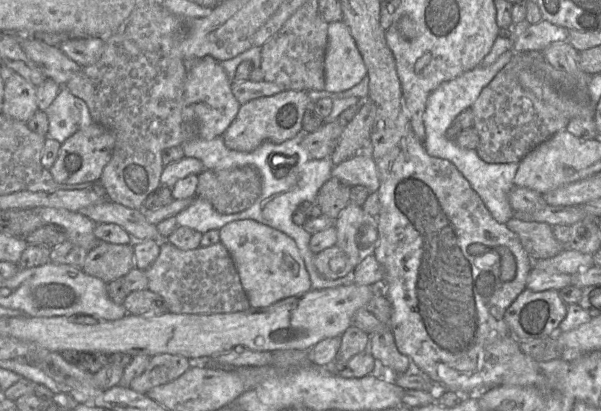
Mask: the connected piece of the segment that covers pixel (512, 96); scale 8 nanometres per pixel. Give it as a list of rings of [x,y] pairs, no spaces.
[[[540,51],[515,52],[509,63],[482,90],[472,105],[474,113],[473,128],[479,135],[476,152],[487,163],[520,163],[532,150],[541,145],[556,133],[565,130],[570,119],[557,109],[538,99],[533,93],[522,87],[518,80],[520,71],[531,65],[536,59],[545,59]]]

